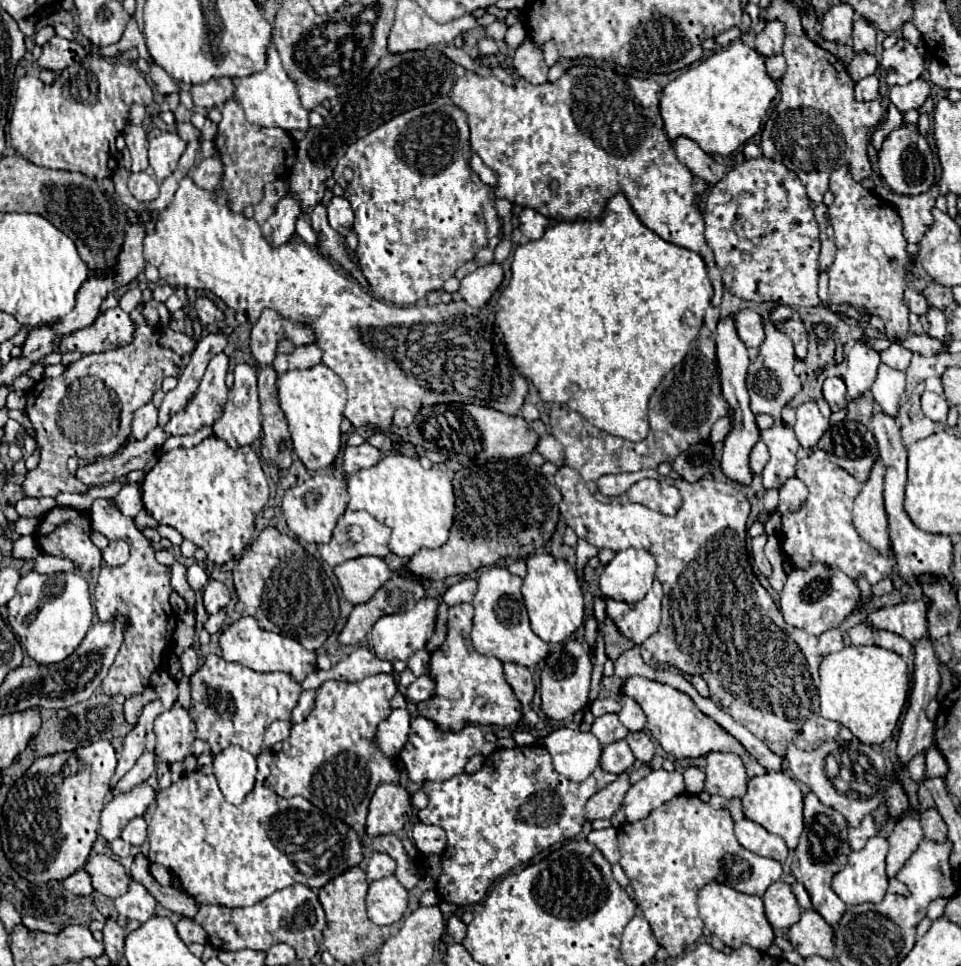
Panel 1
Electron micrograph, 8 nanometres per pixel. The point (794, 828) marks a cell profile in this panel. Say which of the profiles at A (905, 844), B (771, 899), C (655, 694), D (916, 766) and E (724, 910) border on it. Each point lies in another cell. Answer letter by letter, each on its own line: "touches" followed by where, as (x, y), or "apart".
A: apart
B: apart
C: touches (758, 775)
D: apart
E: apart

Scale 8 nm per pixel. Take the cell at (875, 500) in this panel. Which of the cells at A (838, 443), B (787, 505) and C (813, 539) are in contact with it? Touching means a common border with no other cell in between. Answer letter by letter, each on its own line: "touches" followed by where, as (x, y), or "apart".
A: touches (871, 470)
B: apart
C: touches (858, 533)

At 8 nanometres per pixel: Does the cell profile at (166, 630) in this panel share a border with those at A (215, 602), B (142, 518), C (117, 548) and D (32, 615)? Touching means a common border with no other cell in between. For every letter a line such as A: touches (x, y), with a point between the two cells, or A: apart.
A: apart
B: touches (136, 526)
C: touches (129, 552)
D: touches (94, 612)

